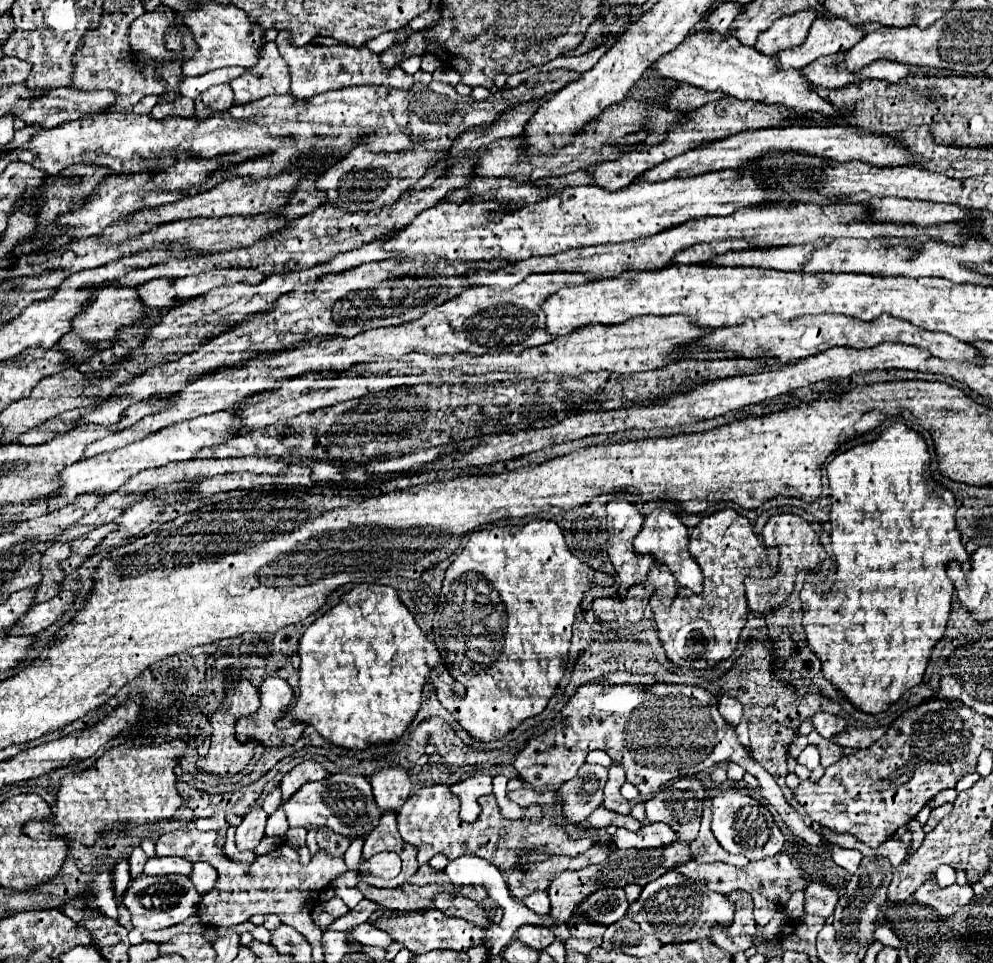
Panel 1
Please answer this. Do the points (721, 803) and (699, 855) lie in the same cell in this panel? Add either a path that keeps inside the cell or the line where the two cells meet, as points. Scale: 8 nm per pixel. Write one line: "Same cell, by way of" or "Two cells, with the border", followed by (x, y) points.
Two cells, with the border (710, 798), (712, 805), (711, 829), (716, 840), (730, 854), (741, 856), (742, 858), (746, 857), (749, 861)

